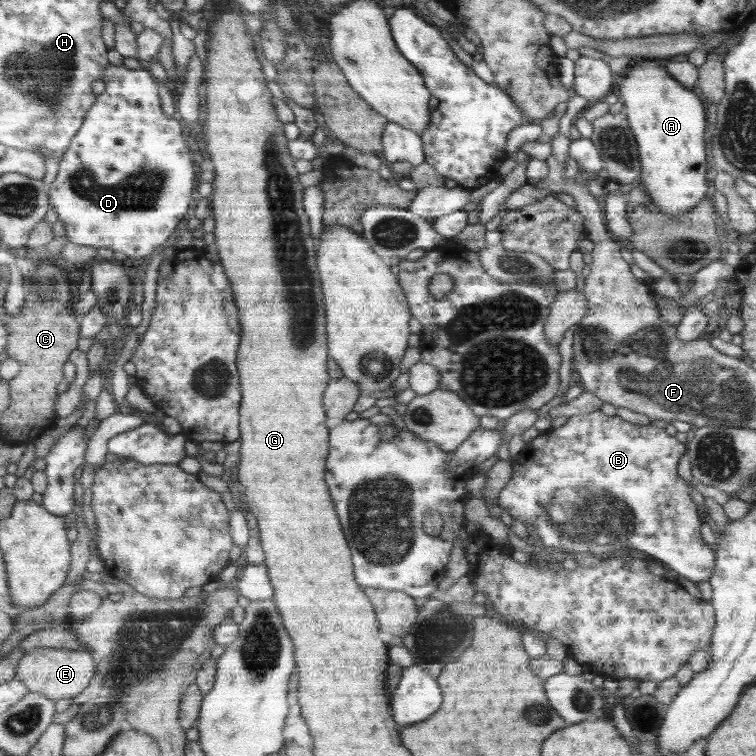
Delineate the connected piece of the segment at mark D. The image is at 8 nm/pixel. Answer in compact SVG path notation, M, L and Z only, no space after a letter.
M124 65L107 66L102 80L105 90L99 94L96 108L88 112L84 128L79 128L80 136L71 140L72 148L67 148L61 156L56 180L48 185L49 205L64 222L68 242L95 249L112 249L114 253L124 253L127 258L144 258L170 238L188 212L196 178L192 168L194 162L184 144L180 122L164 116L160 110L158 86L147 70L128 70Z

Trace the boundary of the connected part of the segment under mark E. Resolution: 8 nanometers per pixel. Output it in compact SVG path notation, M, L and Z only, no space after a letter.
M40 648L24 654L24 659L18 667L17 678L22 680L29 692L44 694L50 700L73 698L88 686L94 674L94 660L88 650L58 650L58 648Z

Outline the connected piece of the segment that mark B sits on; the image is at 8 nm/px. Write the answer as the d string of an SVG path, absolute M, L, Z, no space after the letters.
M600 409L591 413L574 415L568 417L567 422L561 427L552 428L547 433L539 434L520 454L512 458L512 476L506 486L500 491L497 503L503 509L508 510L508 514L512 516L513 520L520 520L526 527L536 531L544 547L564 548L566 558L574 558L576 552L582 552L582 554L584 552L596 552L596 556L618 556L616 552L624 552L624 550L626 552L640 552L640 554L652 556L654 560L660 560L661 563L666 563L672 570L678 572L680 576L684 576L684 578L688 578L694 583L707 581L715 571L714 560L716 558L712 554L712 548L700 536L700 518L698 518L696 504L690 498L690 486L676 472L676 466L678 466L678 462L680 462L684 452L686 452L684 443L678 442L676 437L668 435L664 429L658 428L651 423L642 426L631 424L618 415L609 416L604 414Z

